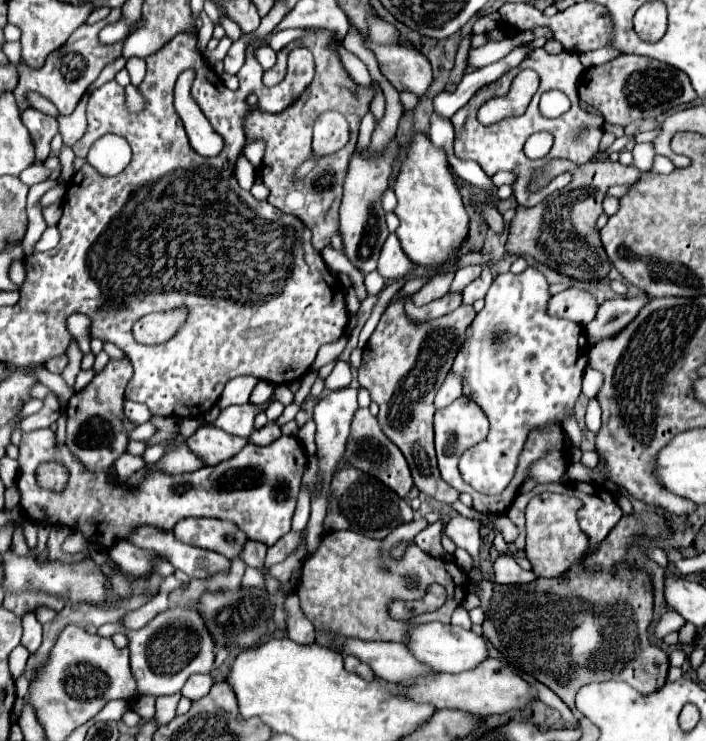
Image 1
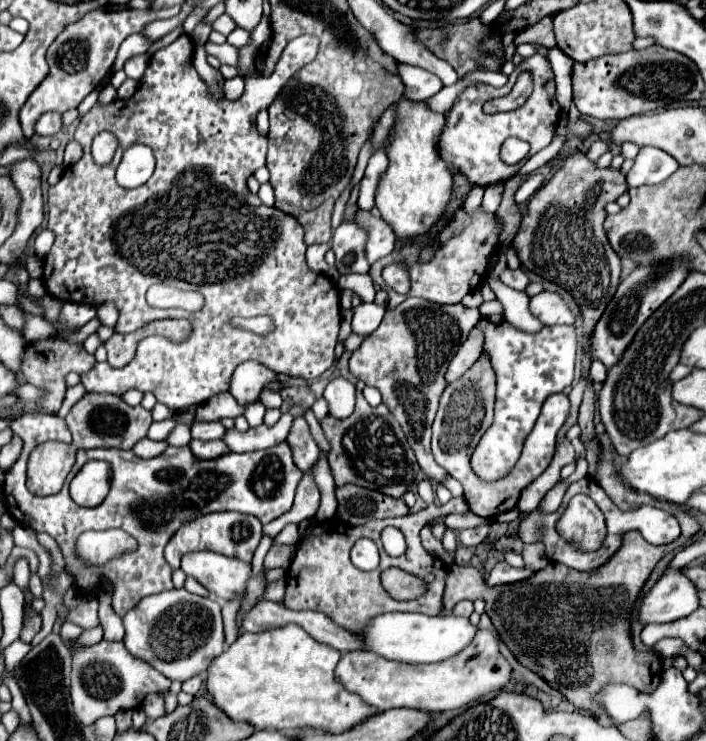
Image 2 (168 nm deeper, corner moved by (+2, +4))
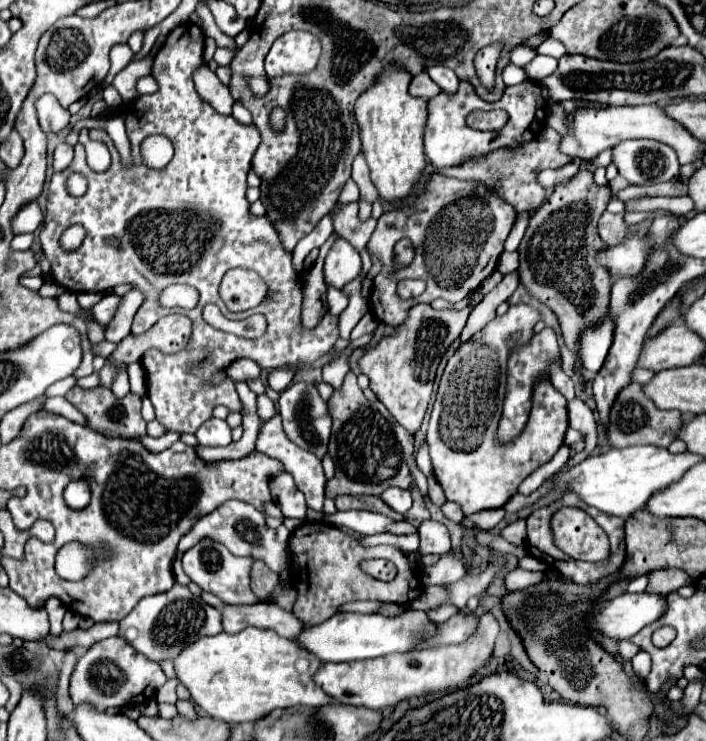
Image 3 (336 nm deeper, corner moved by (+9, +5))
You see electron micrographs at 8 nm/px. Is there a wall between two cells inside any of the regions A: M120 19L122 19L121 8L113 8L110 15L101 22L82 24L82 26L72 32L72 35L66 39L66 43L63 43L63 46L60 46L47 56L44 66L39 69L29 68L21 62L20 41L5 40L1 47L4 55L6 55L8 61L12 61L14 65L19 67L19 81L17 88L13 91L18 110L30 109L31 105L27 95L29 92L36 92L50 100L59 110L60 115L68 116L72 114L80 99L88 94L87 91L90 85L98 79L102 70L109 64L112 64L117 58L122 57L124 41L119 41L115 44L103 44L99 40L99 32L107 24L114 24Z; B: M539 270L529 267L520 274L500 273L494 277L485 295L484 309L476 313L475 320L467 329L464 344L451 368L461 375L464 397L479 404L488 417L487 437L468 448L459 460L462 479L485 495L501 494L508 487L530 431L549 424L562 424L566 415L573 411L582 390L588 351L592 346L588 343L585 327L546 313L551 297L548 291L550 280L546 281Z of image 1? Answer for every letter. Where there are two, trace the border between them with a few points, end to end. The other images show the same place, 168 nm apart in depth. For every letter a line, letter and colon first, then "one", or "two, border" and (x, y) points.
A: one
B: one

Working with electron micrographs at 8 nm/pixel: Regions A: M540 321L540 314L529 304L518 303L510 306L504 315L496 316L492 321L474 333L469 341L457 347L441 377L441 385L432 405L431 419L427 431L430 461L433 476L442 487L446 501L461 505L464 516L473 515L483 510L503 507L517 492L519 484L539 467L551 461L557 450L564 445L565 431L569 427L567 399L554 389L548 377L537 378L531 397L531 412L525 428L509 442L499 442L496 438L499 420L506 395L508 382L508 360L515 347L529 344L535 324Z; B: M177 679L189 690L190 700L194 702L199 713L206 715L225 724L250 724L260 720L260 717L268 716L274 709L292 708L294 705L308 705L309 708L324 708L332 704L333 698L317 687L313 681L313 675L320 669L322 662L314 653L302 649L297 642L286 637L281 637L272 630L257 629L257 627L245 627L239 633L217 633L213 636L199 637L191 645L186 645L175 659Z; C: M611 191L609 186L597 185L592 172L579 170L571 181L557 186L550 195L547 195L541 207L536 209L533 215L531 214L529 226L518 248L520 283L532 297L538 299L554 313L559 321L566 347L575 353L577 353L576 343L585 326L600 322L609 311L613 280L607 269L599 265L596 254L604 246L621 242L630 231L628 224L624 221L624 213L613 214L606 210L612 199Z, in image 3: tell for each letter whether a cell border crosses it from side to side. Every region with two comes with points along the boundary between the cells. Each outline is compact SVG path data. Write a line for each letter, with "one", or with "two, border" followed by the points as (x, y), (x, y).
A: one
B: one
C: two, border (606, 210), (597, 221), (597, 231), (604, 245)

